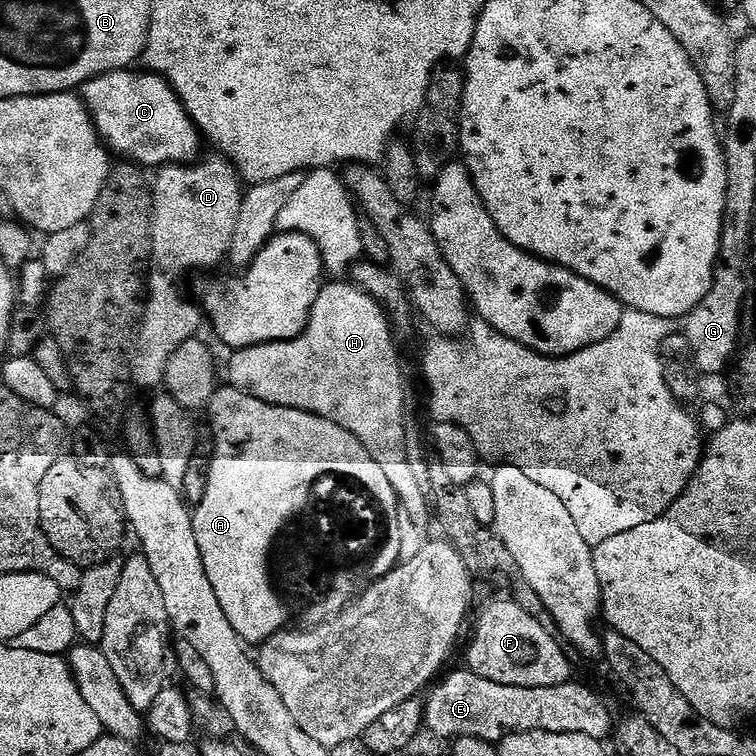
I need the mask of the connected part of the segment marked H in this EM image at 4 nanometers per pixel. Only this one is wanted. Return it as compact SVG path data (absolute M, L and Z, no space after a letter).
M328 282L323 285L321 293L318 294L308 325L305 326L305 330L300 336L294 337L293 340L270 341L267 344L254 345L252 348L235 349L231 353L232 361L228 364L228 376L232 379L229 380L231 387L242 390L254 398L265 400L267 404L276 404L280 408L297 408L303 412L312 412L316 416L321 416L338 426L342 426L342 430L357 436L363 442L364 447L371 452L378 462L378 466L382 466L386 478L390 478L390 486L394 486L394 494L404 496L404 504L408 504L408 512L412 512L412 516L424 516L424 499L429 496L429 493L426 488L420 485L420 476L416 473L411 458L408 457L408 424L404 421L404 372L400 369L400 352L396 349L396 344L398 344L398 340L394 335L389 316L379 301L352 282L346 282L346 284Z

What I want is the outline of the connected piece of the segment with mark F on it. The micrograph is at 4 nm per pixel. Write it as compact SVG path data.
M512 598L486 605L476 620L472 641L468 644L467 671L502 682L502 686L533 688L569 683L573 679L572 664L564 653L565 645L546 629Z

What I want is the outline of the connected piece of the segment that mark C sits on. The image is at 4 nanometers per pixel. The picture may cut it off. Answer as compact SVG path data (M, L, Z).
M147 70L136 71L107 72L95 76L93 80L88 80L82 85L82 99L92 116L93 124L96 125L97 134L115 155L117 152L118 155L124 156L120 158L144 170L149 170L148 168L159 170L166 164L187 164L195 161L201 155L202 133L188 115L180 95L172 89L172 85L163 76Z

